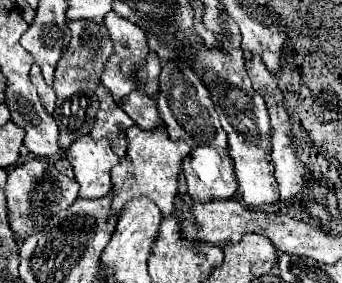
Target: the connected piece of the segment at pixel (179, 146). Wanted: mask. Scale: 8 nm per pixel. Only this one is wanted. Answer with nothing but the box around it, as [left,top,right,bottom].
[112,123,190,215]

